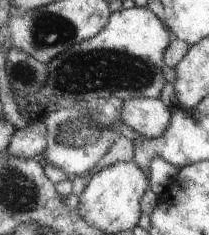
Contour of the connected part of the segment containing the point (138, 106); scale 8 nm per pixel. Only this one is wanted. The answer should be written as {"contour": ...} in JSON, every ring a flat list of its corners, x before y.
{"contour":[[133,98,124,105,124,123,146,138,161,137,169,127,171,108,159,98]]}

